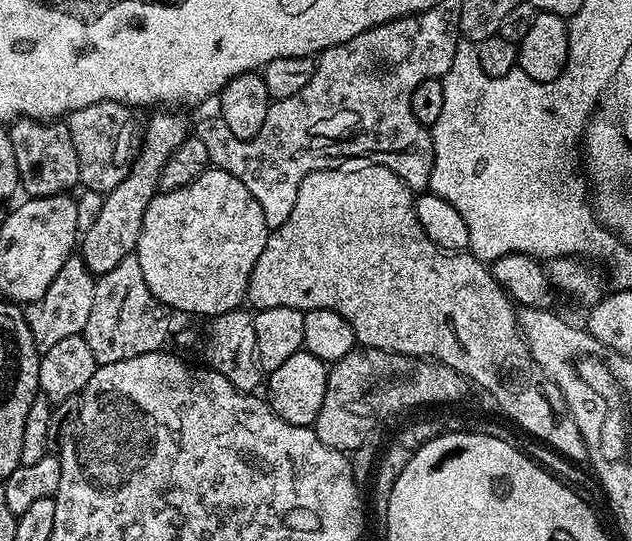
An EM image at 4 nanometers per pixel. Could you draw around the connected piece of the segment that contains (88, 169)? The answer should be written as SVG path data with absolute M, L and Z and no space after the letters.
M99 101L68 114L66 124L74 139L74 151L78 151L80 185L84 189L106 194L126 179L140 150L142 121L136 118L136 111L133 106L117 101Z

